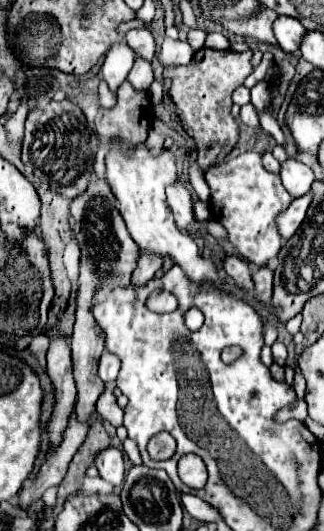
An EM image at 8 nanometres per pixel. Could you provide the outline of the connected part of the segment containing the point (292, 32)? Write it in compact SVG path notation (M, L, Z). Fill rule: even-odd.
M278 16L276 22L274 22L274 34L276 34L276 40L278 40L278 46L292 54L300 48L302 44L302 38L306 34L306 28L300 24L300 20L296 18L290 18L290 16Z

